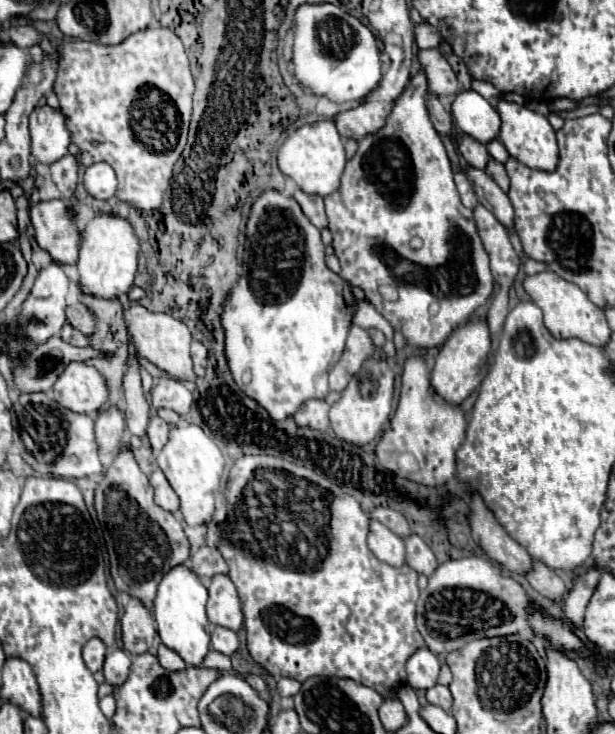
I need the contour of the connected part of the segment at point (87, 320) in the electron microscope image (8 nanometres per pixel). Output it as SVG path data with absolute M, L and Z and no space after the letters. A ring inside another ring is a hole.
M82 303L68 305L66 307L66 319L74 329L82 331L84 335L92 335L94 329L96 329L96 321L94 321L92 313Z

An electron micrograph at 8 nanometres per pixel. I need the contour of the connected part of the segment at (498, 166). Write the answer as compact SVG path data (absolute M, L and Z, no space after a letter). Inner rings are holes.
M488 159L488 165L486 165L486 173L500 185L502 191L508 191L510 187L510 181L508 181L508 175L506 175L506 169L502 163L498 163L496 159Z

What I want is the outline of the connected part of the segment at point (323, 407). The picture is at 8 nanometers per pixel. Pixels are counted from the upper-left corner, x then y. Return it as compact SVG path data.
M310 399L306 401L294 415L294 421L300 427L310 427L310 429L318 429L318 431L326 431L328 429L328 409L330 405L324 399Z

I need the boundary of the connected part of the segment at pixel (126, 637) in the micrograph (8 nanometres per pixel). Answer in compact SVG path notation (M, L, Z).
M130 599L124 607L124 615L120 619L122 627L122 643L124 651L130 655L142 655L152 647L156 637L152 613L138 603L138 599Z

